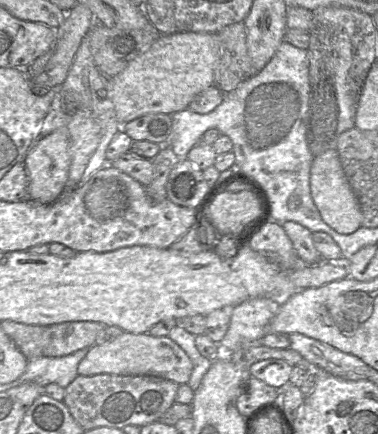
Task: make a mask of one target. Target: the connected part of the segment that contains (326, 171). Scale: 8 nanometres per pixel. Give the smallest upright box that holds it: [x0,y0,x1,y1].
[310,149,362,234]

